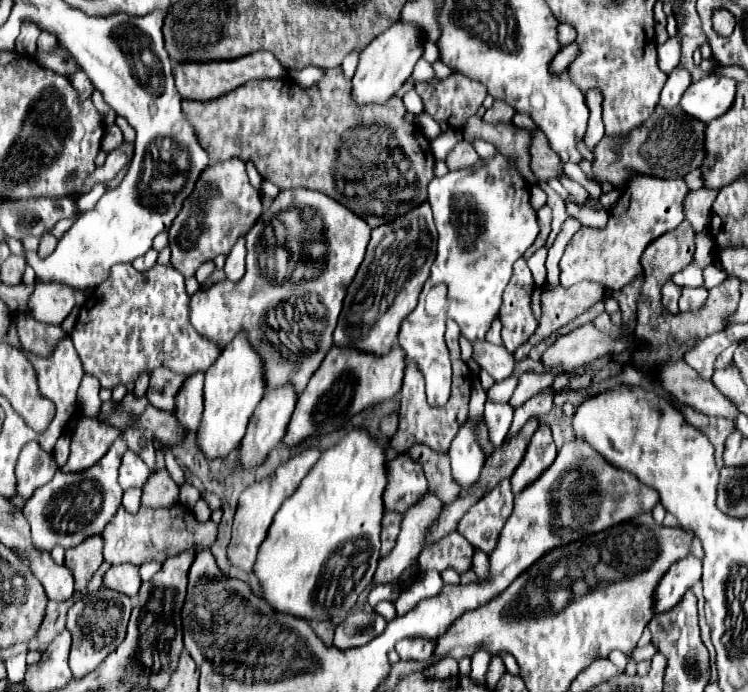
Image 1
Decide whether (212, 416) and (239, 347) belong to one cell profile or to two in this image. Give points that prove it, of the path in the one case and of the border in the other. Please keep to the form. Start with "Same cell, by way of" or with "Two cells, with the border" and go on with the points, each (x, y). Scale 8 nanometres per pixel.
Same cell, by way of (214, 419), (235, 400)

